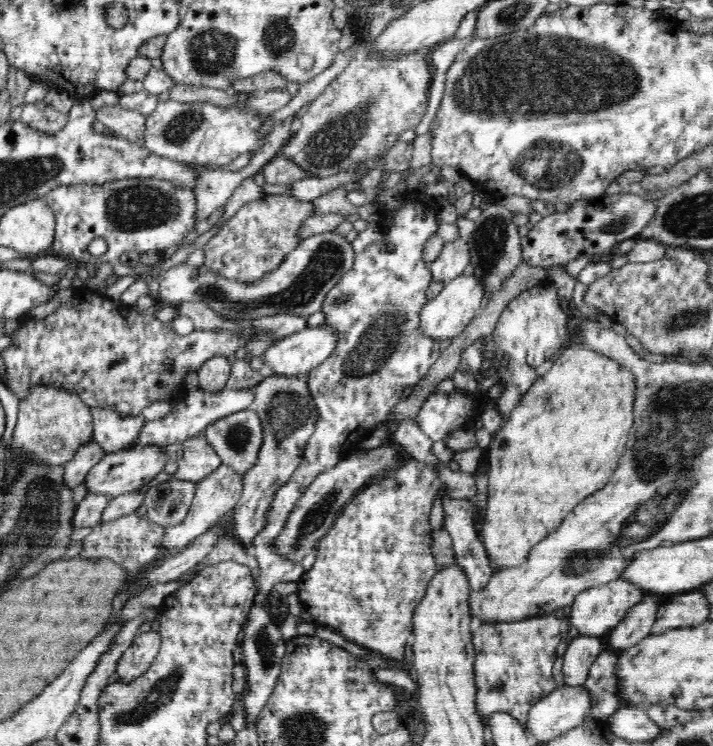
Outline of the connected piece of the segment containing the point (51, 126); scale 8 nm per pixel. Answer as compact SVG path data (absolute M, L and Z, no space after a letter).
M35 102L23 106L20 119L32 128L53 135L66 126L68 114L56 111L43 102Z

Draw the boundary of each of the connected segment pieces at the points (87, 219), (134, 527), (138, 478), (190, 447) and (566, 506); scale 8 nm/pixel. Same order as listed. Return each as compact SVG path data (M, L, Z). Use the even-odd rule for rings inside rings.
M131 178L113 180L101 185L80 183L51 190L45 202L55 214L55 236L50 253L62 258L86 262L115 263L124 252L143 253L180 246L196 226L195 192L178 187L166 179ZM95 238L103 238L107 250L101 256L91 255L87 248Z
M136 513L117 518L105 523L93 526L92 532L83 539L82 550L79 556L96 560L107 558L113 560L120 568L125 568L128 573L134 575L140 568L151 564L158 558L162 549L162 540L165 534L163 526L152 522L147 517L141 518Z
M157 445L133 447L105 454L94 468L90 468L83 483L90 494L117 497L124 493L136 492L141 486L163 472L168 460L166 447L158 447Z
M204 434L186 440L183 445L183 448L178 450L178 471L172 476L173 479L196 483L222 464Z
M571 343L553 358L550 370L528 388L520 405L506 417L504 426L492 434L493 440L486 448L490 465L486 515L477 535L494 570L520 566L530 549L554 533L554 528L560 526L578 502L604 488L618 466L628 430L632 428L635 392L635 378L629 370L584 344Z

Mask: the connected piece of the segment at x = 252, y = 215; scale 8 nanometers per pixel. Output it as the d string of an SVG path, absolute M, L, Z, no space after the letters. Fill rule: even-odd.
M288 193L266 194L247 203L203 246L206 268L228 280L245 284L258 282L264 274L278 268L286 255L298 246L300 224L312 215L313 202L301 202Z

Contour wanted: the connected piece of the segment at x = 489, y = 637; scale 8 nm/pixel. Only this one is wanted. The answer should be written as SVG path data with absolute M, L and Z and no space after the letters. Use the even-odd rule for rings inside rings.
M562 609L555 611L554 613L551 613L550 615L546 615L543 617L533 617L532 619L524 619L521 621L510 621L510 622L486 622L486 621L482 621L480 623L477 623L472 631L473 633L473 647L475 650L475 665L474 665L474 683L476 683L476 712L481 716L481 718L484 718L484 723L485 720L488 719L488 716L490 716L490 714L494 714L494 712L505 712L506 714L510 714L512 715L525 729L526 729L526 720L528 718L528 712L531 709L531 707L533 706L533 704L536 704L539 700L542 700L542 698L544 698L545 696L548 696L550 694L550 692L552 692L553 690L556 690L558 688L558 684L556 684L553 675L552 675L552 668L554 668L554 666L552 664L554 664L555 658L556 658L556 648L558 648L558 644L560 644L560 642L562 641L567 641L564 640L564 638L568 638L569 640L569 636L568 636L568 630L569 630L569 616L566 616L566 614L564 614L564 611Z

